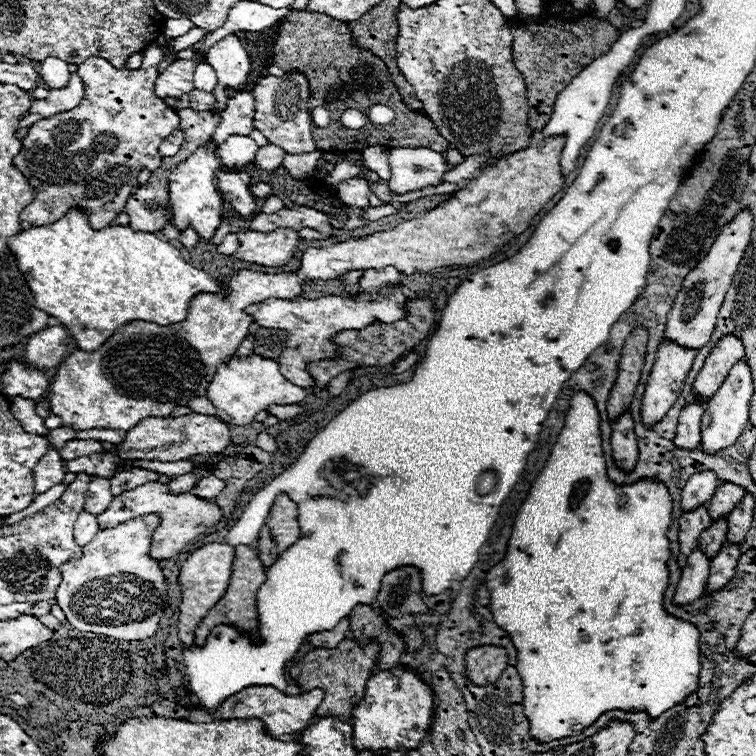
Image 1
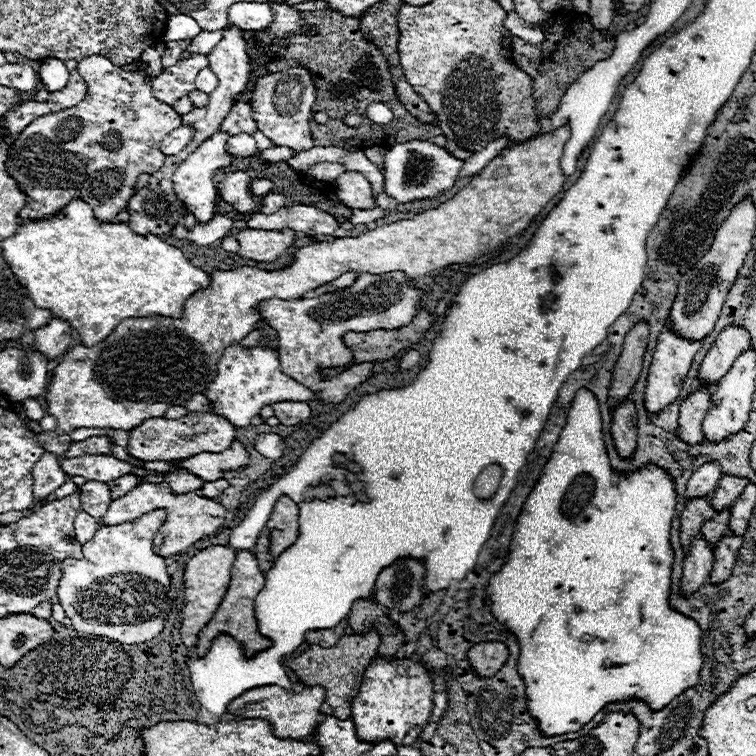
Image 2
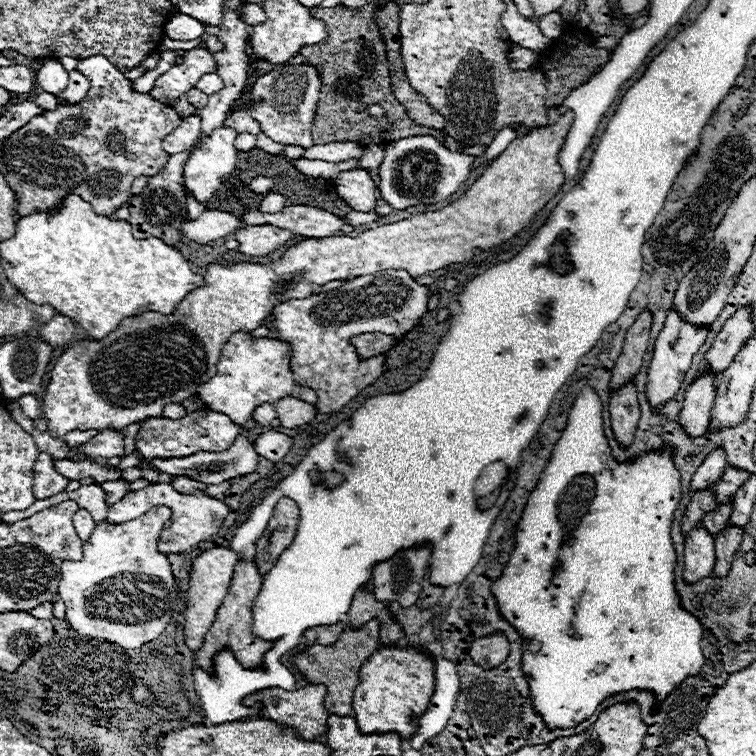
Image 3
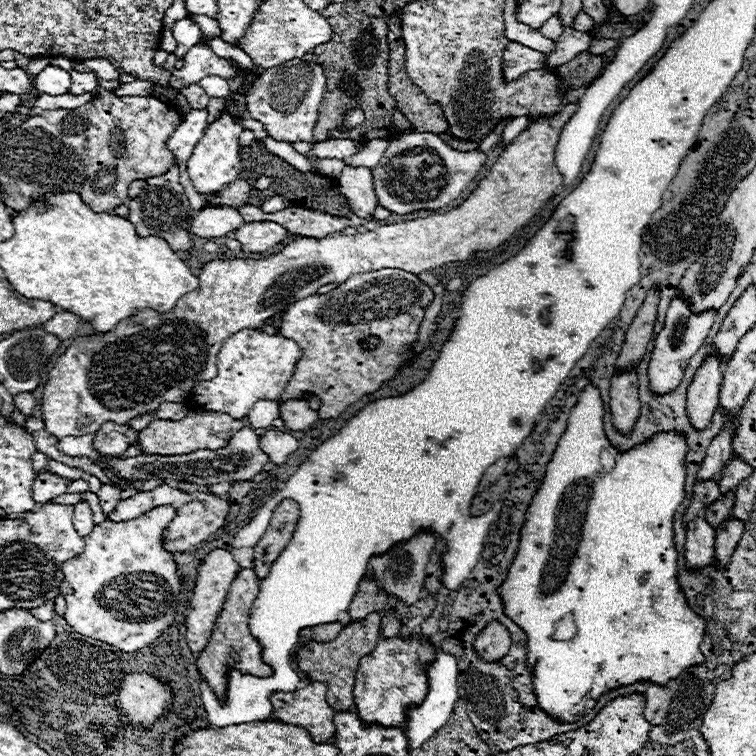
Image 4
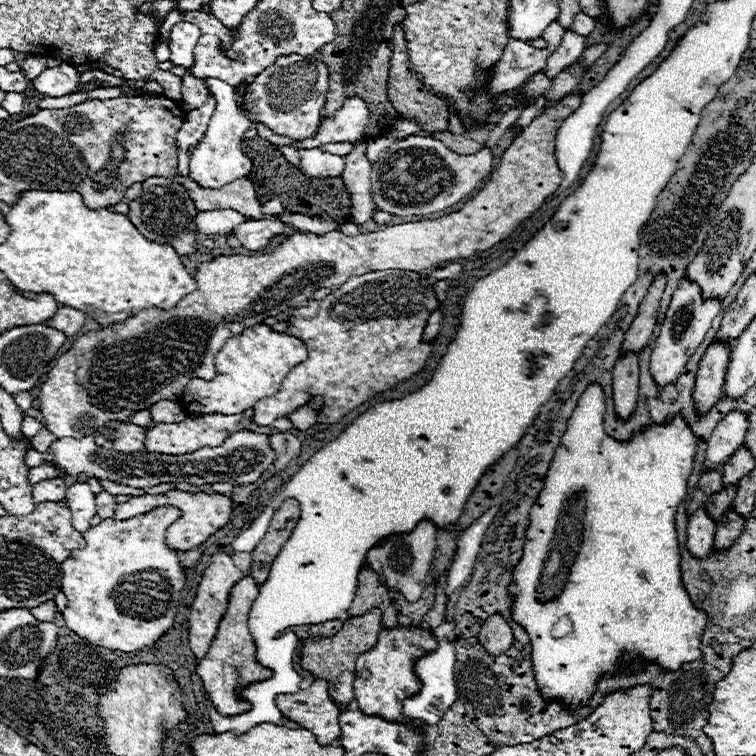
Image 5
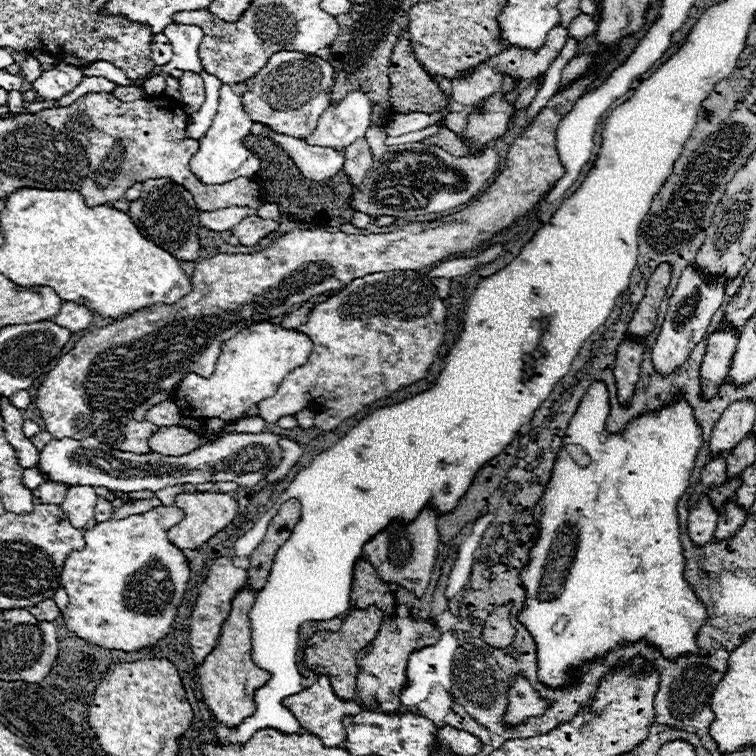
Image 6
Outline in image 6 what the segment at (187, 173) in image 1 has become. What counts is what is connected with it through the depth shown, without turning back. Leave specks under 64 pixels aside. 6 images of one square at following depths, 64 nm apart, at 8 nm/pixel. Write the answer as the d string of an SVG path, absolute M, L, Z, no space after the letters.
M222 84L218 112L216 112L206 136L200 140L198 152L190 158L190 170L194 172L194 176L204 184L224 184L224 182L230 182L240 176L250 178L252 174L256 174L260 170L260 160L250 150L246 150L242 144L242 140L250 134L252 124L254 124L252 118L242 108L240 96L234 94L228 84Z

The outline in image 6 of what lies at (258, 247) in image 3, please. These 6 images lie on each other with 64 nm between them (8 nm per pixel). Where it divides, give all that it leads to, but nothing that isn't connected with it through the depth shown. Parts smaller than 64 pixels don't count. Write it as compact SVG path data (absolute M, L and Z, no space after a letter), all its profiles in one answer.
M246 216L236 228L232 228L232 234L240 240L242 246L258 246L258 242L262 238L266 238L268 234L276 232L280 228L280 224L276 220L264 220L258 216Z

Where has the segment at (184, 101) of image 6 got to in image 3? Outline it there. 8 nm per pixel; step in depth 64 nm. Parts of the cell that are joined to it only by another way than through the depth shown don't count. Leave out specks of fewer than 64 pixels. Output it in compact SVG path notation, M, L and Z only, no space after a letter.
M198 88L188 90L188 92L186 92L186 98L188 98L188 102L190 102L194 108L204 108L204 106L208 104L208 96L202 94Z

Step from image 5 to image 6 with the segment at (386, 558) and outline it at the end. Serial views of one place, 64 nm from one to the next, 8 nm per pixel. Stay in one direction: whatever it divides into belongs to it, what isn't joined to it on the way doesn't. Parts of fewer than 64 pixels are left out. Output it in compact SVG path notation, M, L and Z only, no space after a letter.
M424 508L418 518L408 524L392 524L388 526L384 532L376 534L366 546L364 546L364 558L378 570L378 576L384 582L394 582L410 592L414 592L416 596L422 596L434 562L436 562L436 550L440 546L440 538L438 538L438 530L436 530L436 514L430 508Z

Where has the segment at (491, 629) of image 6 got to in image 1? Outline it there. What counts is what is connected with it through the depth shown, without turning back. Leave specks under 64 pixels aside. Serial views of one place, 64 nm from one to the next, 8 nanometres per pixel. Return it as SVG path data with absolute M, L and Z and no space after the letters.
M478 646L466 654L464 662L464 674L474 686L490 686L506 670L508 656L500 646Z

